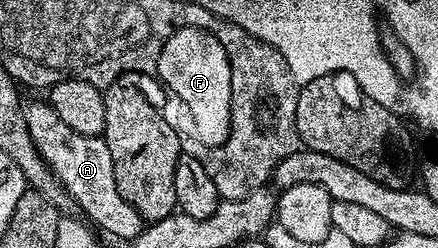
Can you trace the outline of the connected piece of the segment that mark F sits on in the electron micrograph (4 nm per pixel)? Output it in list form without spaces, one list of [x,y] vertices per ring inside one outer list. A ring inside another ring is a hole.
[[[178,26],[160,51],[156,76],[185,105],[192,121],[192,134],[207,146],[221,146],[230,133],[235,86],[229,56],[220,41],[205,28]]]

